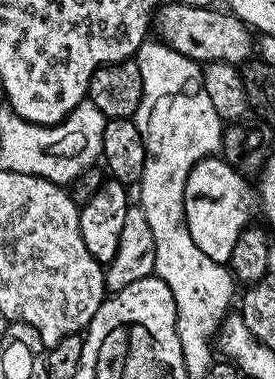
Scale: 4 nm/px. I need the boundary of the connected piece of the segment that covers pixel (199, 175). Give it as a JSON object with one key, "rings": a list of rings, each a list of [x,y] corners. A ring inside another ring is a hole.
{"rings":[[[222,156],[201,158],[188,172],[184,188],[184,212],[188,232],[196,240],[196,248],[212,260],[226,264],[240,232],[251,225],[250,186],[247,179]]]}

